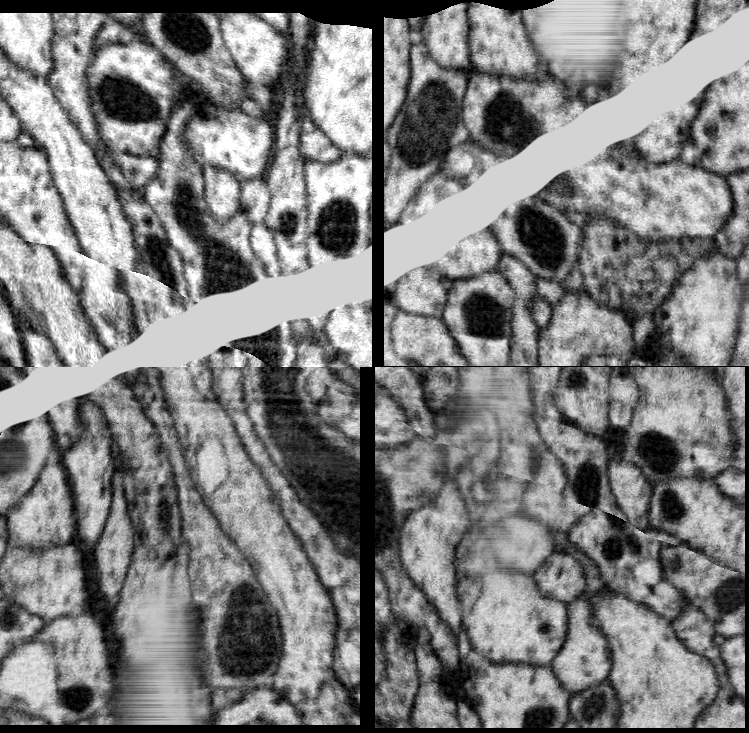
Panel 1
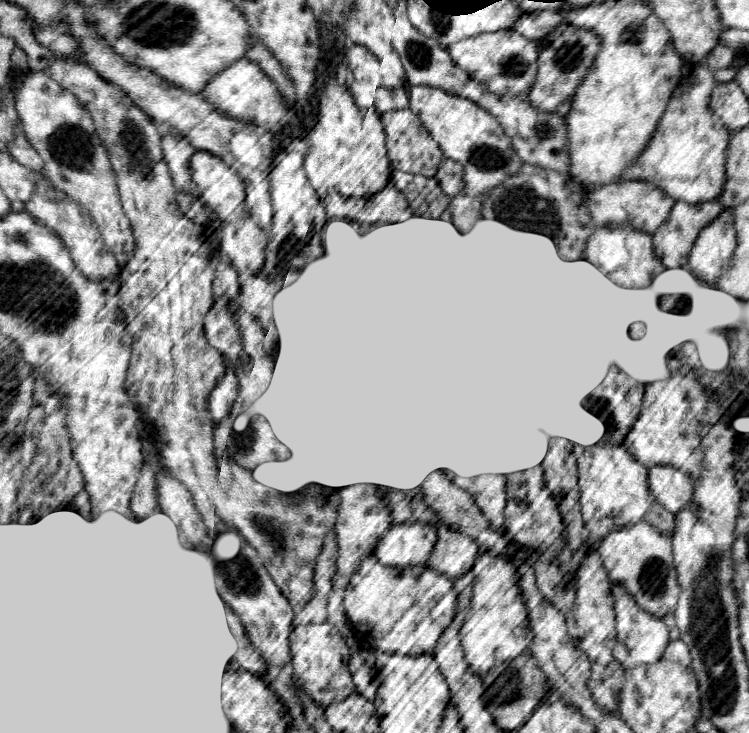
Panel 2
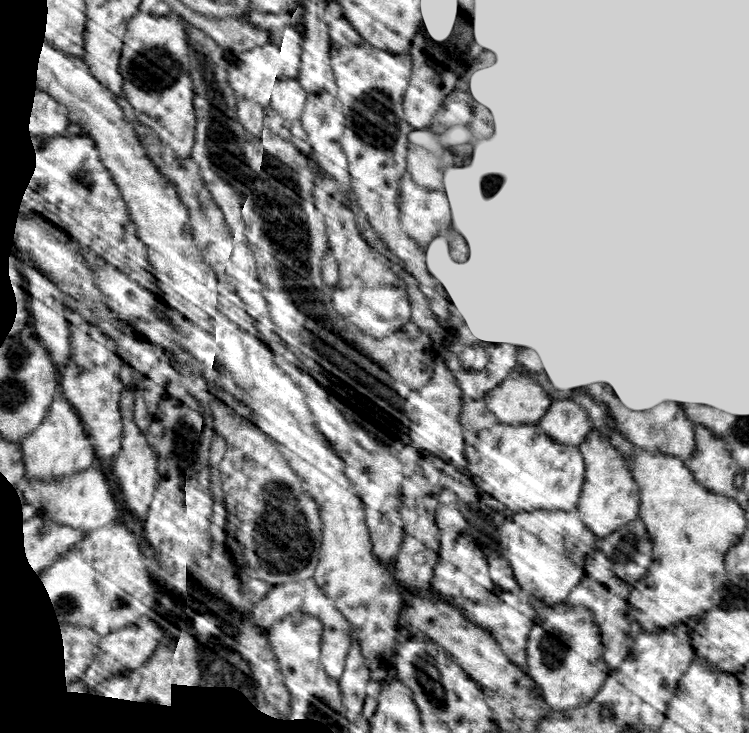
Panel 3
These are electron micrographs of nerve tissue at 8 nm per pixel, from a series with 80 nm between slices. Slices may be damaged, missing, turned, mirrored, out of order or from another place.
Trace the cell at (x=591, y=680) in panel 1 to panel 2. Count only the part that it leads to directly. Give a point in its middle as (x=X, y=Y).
(x=496, y=628)

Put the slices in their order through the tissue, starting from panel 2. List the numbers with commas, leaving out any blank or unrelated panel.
2, 3, 1

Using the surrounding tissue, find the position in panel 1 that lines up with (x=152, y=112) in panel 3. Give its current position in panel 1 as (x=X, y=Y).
(x=110, y=140)

